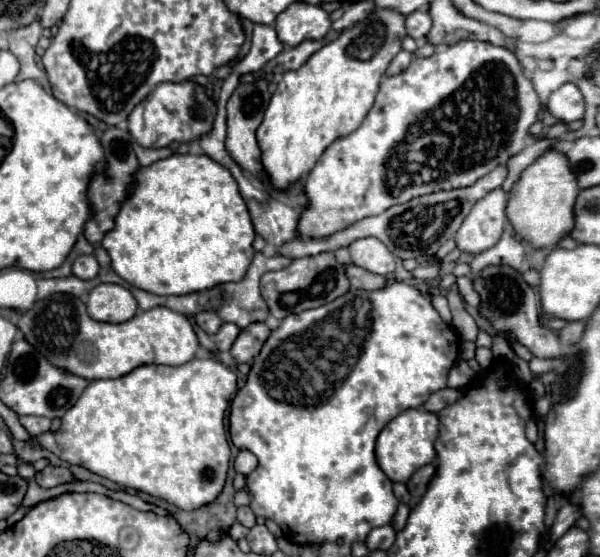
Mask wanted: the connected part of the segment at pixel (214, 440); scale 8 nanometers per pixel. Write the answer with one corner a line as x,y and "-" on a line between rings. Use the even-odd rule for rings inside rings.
194,357
192,361
180,365
180,367
168,367
168,365
140,365
136,367
134,371
130,371
128,375
124,377
118,377
118,379
106,379
106,381
90,381
88,387
84,389
84,395
80,395
80,399
76,401
76,407
72,407
72,411
66,411
64,417
62,417
62,427
52,433
44,433
40,435
36,441
48,449
50,453
54,453
56,457
60,457
62,461
66,463
72,463
72,465
80,465
80,467
86,467
90,469
92,473
100,475
100,477
106,477
110,481
114,481
116,485
120,487
126,487
126,489
138,489
142,493
148,493
148,495
154,495
154,497
160,497
184,511
192,511
192,509
198,509
202,505
208,505
212,503
222,487
224,487
224,481
226,481
226,471
228,471
228,463
230,463
230,447
228,447
228,441
226,441
226,433
224,433
224,415
230,407
230,395
236,391
236,375
232,369
228,369
224,363
220,363
218,359
214,357

